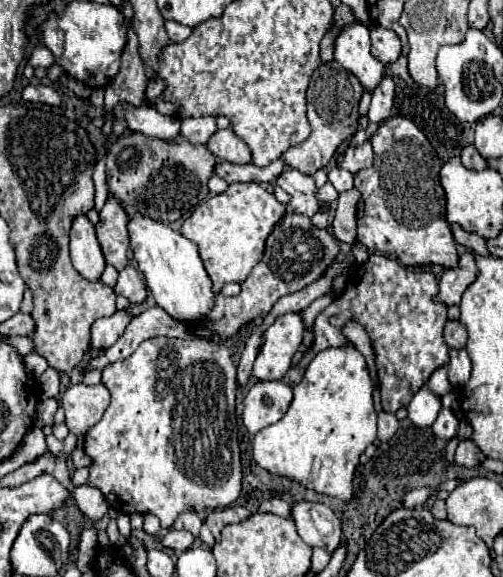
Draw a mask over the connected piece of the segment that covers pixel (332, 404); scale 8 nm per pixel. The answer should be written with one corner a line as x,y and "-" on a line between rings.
352,343
316,353
308,363
302,381
294,387
294,399
284,417
254,437
254,461
272,475
288,477
300,485
308,485
312,465
318,461
314,491
348,503
354,491
352,479
358,457
376,439
372,391
374,387
366,359

